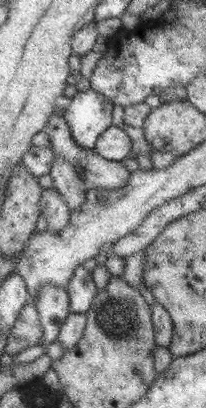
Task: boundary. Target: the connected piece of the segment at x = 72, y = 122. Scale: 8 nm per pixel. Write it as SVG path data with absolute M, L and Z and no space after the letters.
M91 89L78 91L65 102L63 118L70 131L70 137L78 148L94 150L96 139L110 127L112 106L111 101Z

